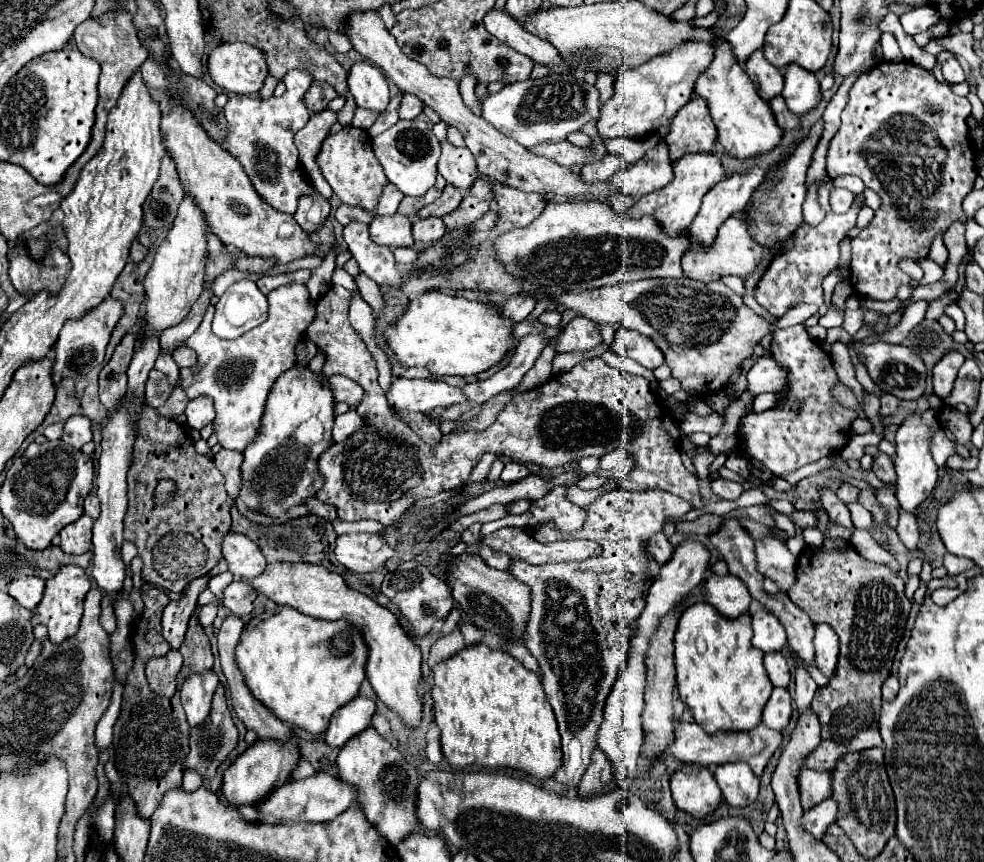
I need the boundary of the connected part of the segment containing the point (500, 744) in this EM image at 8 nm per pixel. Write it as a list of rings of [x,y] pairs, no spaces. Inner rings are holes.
[[[484,643],[464,647],[460,653],[446,661],[438,661],[432,667],[434,685],[434,719],[440,727],[440,743],[446,761],[456,770],[479,765],[491,769],[510,767],[524,771],[536,779],[548,779],[562,763],[558,725],[554,723],[554,711],[544,695],[540,677],[506,651],[494,651]]]

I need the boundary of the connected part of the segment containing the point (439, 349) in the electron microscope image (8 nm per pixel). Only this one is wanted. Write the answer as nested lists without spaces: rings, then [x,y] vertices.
[[[426,291],[406,305],[400,319],[384,331],[384,339],[394,353],[394,359],[402,367],[426,367],[434,377],[444,377],[444,375],[466,377],[466,375],[478,375],[488,367],[496,365],[506,355],[506,351],[514,347],[510,333],[512,333],[512,323],[502,317],[500,309],[488,307],[480,301],[468,301],[458,295]]]

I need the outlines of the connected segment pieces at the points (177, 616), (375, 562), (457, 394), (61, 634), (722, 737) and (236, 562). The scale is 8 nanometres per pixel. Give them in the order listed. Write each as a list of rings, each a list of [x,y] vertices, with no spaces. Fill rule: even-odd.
[[[198,577],[194,579],[182,593],[182,599],[178,601],[170,601],[164,607],[162,613],[162,635],[170,645],[170,651],[176,651],[182,641],[184,641],[184,633],[188,627],[188,619],[196,609],[196,599],[198,593],[204,591],[208,587],[208,577]]]
[[[350,533],[338,535],[334,555],[352,573],[372,573],[392,559],[396,551],[380,533]]]
[[[394,379],[386,391],[390,409],[430,413],[436,407],[448,407],[460,403],[466,397],[458,387],[450,387],[438,379]]]
[[[74,565],[62,567],[54,577],[50,577],[46,581],[46,591],[44,591],[42,601],[38,603],[38,607],[34,611],[32,623],[34,625],[38,625],[38,623],[46,625],[48,627],[48,639],[56,645],[62,643],[64,639],[76,635],[78,623],[82,617],[82,603],[84,603],[84,597],[88,591],[90,591],[90,577],[86,575],[84,569],[74,567]]]
[[[680,721],[680,723],[676,723],[676,739],[674,739],[674,743],[668,745],[666,753],[676,755],[676,759],[682,763],[700,763],[704,767],[718,767],[724,763],[742,761],[742,763],[748,763],[752,767],[756,777],[760,777],[766,763],[770,761],[774,751],[780,747],[780,743],[782,743],[782,733],[774,731],[770,727],[764,727],[764,725],[758,725],[746,733],[730,731],[730,733],[708,735],[708,733],[704,733],[704,729],[698,723]]]
[[[230,531],[222,539],[222,555],[230,567],[230,571],[240,579],[254,579],[266,569],[266,559],[260,553],[258,545],[250,541],[246,535]]]

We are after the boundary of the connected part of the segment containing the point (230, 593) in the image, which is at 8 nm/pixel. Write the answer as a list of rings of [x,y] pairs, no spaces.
[[[232,581],[226,589],[224,589],[224,607],[228,611],[232,611],[234,615],[242,617],[242,615],[250,615],[254,609],[254,599],[256,599],[256,591],[246,583],[246,581]]]

